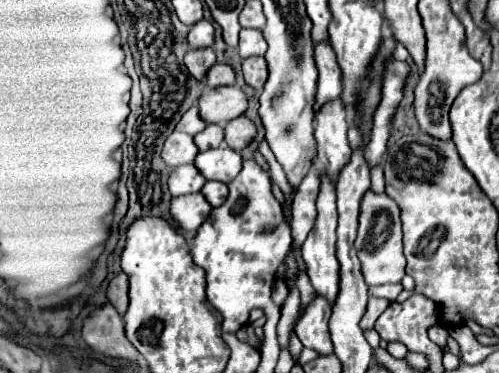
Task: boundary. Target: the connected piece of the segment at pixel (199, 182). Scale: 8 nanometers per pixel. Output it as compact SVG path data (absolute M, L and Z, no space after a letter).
M180 165L172 171L170 179L168 179L168 187L172 197L178 195L188 195L188 193L198 193L204 187L206 179L202 173L198 173L198 169L194 165Z

